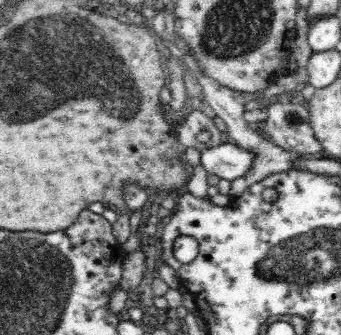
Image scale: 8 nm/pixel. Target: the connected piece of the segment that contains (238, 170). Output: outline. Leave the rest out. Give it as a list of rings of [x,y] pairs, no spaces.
[[[228,141],[210,149],[203,149],[200,165],[207,173],[218,176],[220,180],[234,182],[245,177],[254,166],[254,152]]]

